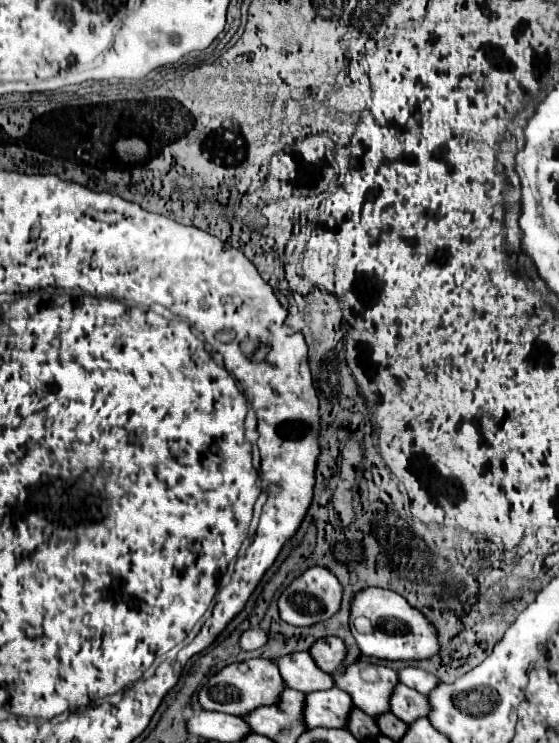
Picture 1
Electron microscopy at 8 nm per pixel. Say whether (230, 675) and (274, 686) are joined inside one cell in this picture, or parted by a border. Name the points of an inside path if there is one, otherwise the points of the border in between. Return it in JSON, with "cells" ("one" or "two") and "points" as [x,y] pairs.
{"cells":"one","points":[[252,687]]}

